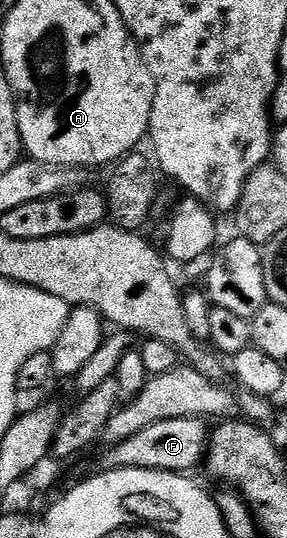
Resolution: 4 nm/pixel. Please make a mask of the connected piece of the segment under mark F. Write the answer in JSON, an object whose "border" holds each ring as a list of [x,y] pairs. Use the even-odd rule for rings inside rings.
{"border":[[[174,417],[174,421],[158,421],[158,425],[146,425],[146,429],[134,433],[127,441],[118,441],[113,447],[105,446],[100,455],[100,471],[134,469],[154,469],[155,471],[174,471],[192,473],[196,466],[203,464],[208,450],[210,427],[203,419]]]}

